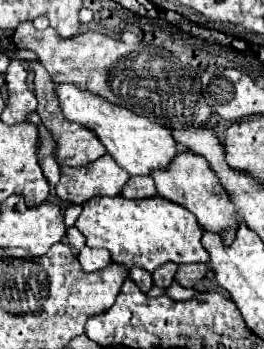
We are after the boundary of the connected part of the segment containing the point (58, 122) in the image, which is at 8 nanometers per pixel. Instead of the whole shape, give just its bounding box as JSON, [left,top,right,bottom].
[32,62,106,166]

